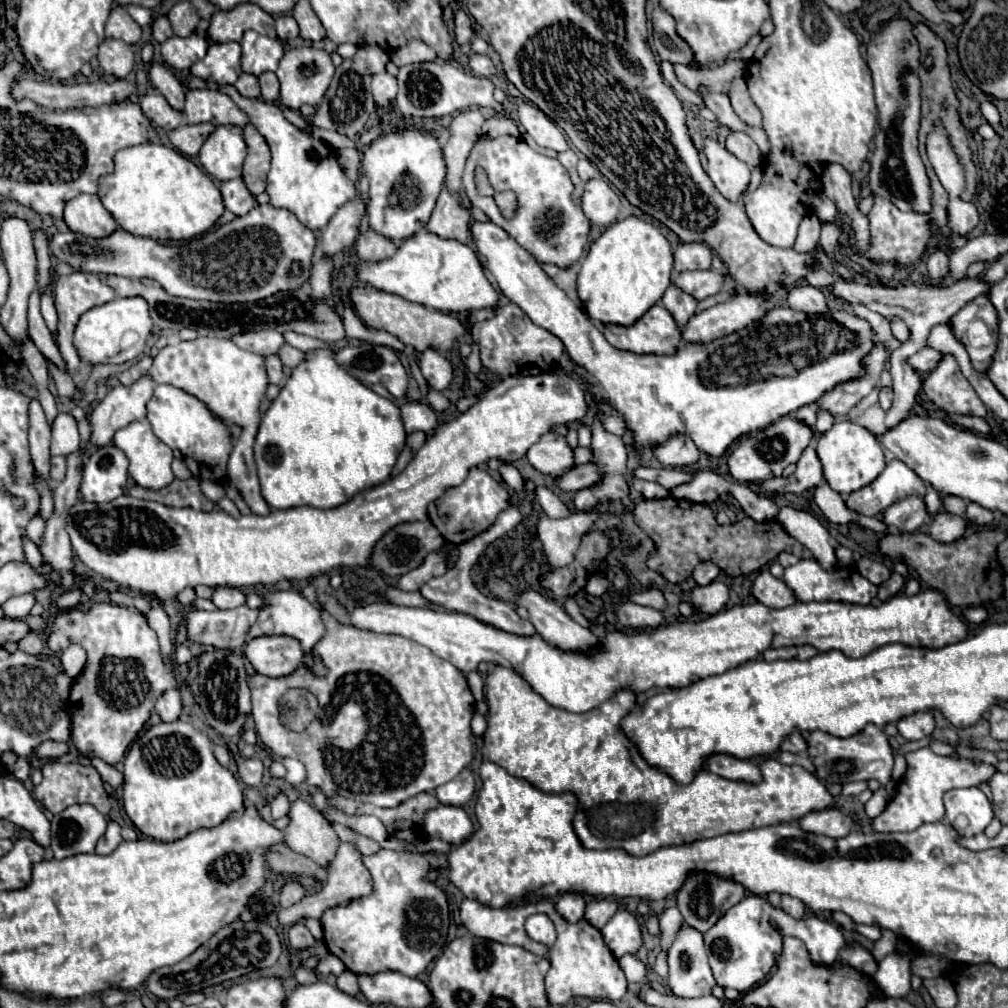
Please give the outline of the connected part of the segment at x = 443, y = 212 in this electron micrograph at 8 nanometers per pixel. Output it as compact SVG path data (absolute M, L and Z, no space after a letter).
M442 189L426 229L442 239L456 239L467 243L470 237L468 227L470 227L468 209L462 207L458 197L452 197L446 189Z

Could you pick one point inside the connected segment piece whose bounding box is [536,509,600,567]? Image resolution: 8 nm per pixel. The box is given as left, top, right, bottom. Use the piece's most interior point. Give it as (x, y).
(560, 537)

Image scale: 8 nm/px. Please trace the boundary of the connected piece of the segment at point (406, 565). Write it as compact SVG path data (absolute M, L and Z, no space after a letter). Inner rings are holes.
M414 521L414 523L400 523L390 529L374 547L372 551L372 567L386 575L404 575L416 569L430 551L436 551L442 545L442 535L430 521Z

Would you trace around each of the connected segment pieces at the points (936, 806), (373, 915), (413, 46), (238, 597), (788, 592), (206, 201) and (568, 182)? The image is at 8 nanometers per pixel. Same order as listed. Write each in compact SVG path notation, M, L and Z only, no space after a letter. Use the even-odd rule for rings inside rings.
M924 747L912 753L906 753L908 769L904 777L900 779L900 787L896 795L888 801L886 809L872 819L872 829L880 833L890 833L890 831L914 831L924 823L930 821L942 821L944 819L944 805L942 805L942 795L956 785L960 787L972 787L972 785L982 785L988 783L990 777L996 773L994 765L988 763L976 763L972 759L962 759L962 757L942 757L936 755L932 749Z
M380 849L374 855L362 855L362 863L370 869L374 889L366 897L358 897L348 905L336 905L334 909L326 909L320 917L324 929L324 943L332 955L336 955L352 973L356 975L374 975L380 971L400 971L408 977L416 977L430 961L442 953L448 935L448 899L444 891L428 881L430 863L424 855L402 853L392 849Z
M408 41L404 47L398 47L390 53L390 59L402 67L402 65L408 65L408 63L426 63L426 61L434 61L436 59L436 53L430 45L426 45L424 41Z
M216 587L212 593L212 603L218 609L234 609L234 607L244 605L244 601L246 601L244 593L234 587Z
M762 569L760 575L754 579L752 595L770 609L782 609L796 603L794 591L784 581L772 577L768 569Z
M160 143L120 149L114 155L114 173L100 177L98 197L122 229L158 241L192 239L208 231L224 211L212 179L190 159Z
M480 137L472 147L466 171L464 171L464 191L472 205L480 207L488 219L500 225L510 237L518 241L538 263L552 263L560 269L570 269L584 257L590 237L590 219L580 209L582 205L572 199L574 183L568 169L558 161L546 155L536 153L518 137ZM482 167L488 173L488 179L494 191L514 191L518 199L518 211L512 217L504 217L492 197L480 197L474 189L474 169Z

